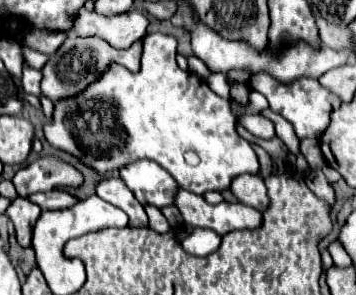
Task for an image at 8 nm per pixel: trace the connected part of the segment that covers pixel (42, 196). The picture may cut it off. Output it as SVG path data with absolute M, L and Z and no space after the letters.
M53 189L47 193L35 193L29 201L35 201L41 205L41 209L67 209L75 205L79 199L63 189Z

